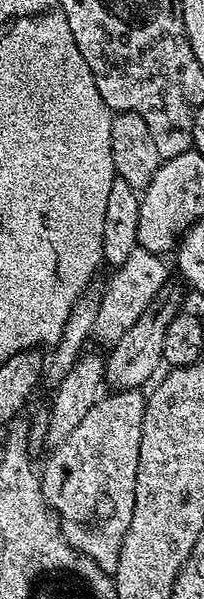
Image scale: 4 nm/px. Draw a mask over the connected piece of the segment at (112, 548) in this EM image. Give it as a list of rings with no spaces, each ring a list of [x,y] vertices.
[[[139,390],[107,395],[96,400],[65,442],[54,445],[55,453],[41,468],[39,481],[43,498],[55,513],[71,549],[97,562],[103,572],[114,574],[133,518],[145,396]]]

